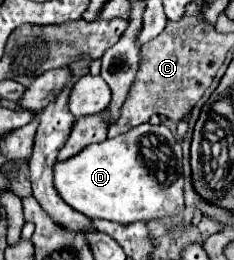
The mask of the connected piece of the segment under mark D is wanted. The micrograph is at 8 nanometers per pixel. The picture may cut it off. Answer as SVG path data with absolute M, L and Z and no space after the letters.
M140 124L118 138L84 148L76 158L56 162L54 184L74 210L124 226L184 212L182 148L164 124Z

